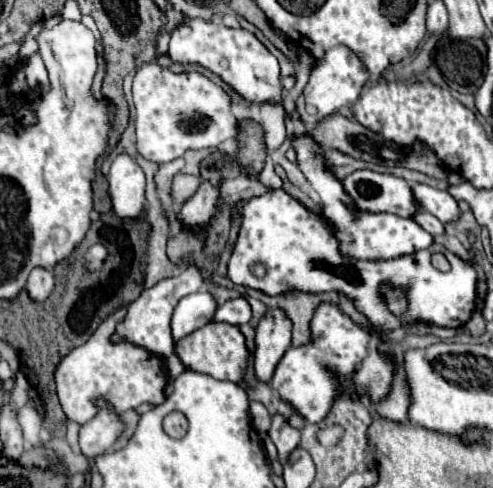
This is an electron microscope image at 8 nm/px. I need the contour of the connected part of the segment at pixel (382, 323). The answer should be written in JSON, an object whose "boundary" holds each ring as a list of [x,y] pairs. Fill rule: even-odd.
{"boundary":[[[281,188],[245,200],[245,204],[241,208],[233,208],[231,214],[239,220],[239,236],[227,264],[227,276],[237,286],[261,290],[267,296],[285,292],[339,292],[353,302],[353,306],[369,320],[375,330],[393,330],[401,326],[399,320],[395,320],[387,308],[383,308],[383,300],[379,300],[377,286],[383,280],[407,288],[411,320],[423,318],[445,328],[459,328],[471,318],[475,310],[475,268],[441,244],[431,244],[425,250],[391,260],[349,258],[341,254],[341,242],[333,234],[333,228],[325,216],[307,210],[299,200],[291,198]],[[435,252],[443,252],[447,256],[451,262],[449,272],[439,272],[433,268],[431,254]],[[259,260],[267,264],[267,276],[263,280],[253,278],[249,272],[249,266]]]}

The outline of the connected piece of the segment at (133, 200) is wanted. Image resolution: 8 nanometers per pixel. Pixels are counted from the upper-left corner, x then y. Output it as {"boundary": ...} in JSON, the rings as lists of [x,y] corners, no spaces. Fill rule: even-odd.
{"boundary":[[[119,154],[107,176],[113,212],[119,218],[143,220],[145,218],[145,176],[135,160]]]}

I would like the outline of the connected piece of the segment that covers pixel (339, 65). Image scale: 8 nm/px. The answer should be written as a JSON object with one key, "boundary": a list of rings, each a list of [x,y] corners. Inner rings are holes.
{"boundary":[[[343,46],[333,48],[311,70],[311,78],[309,78],[303,94],[297,98],[297,116],[307,124],[315,124],[323,116],[337,112],[341,106],[353,104],[359,98],[359,92],[361,92],[363,84],[367,82],[367,78],[369,78],[369,72],[367,72],[365,64],[349,48],[343,48]]]}

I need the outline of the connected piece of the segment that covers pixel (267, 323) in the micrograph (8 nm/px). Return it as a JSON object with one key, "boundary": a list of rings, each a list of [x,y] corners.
{"boundary":[[[269,310],[259,322],[253,350],[253,372],[259,382],[269,382],[281,356],[291,346],[291,322],[281,310]]]}

